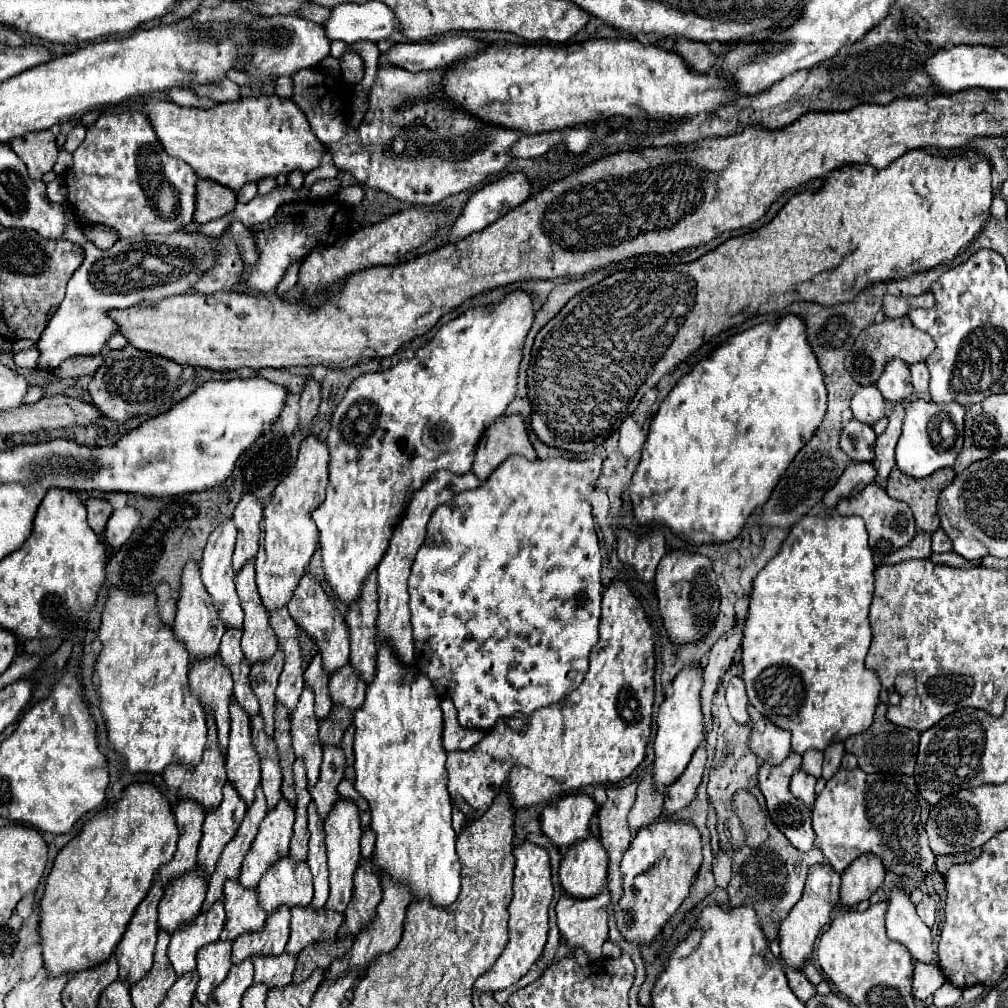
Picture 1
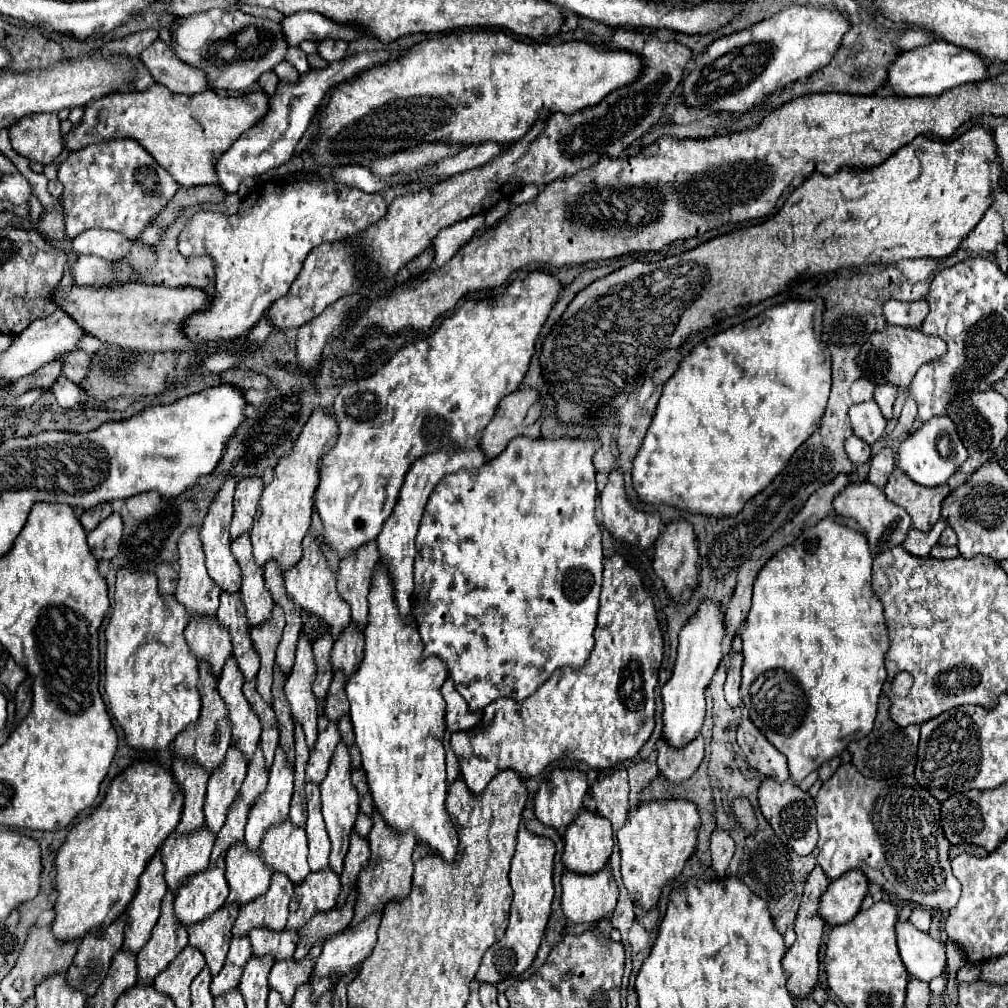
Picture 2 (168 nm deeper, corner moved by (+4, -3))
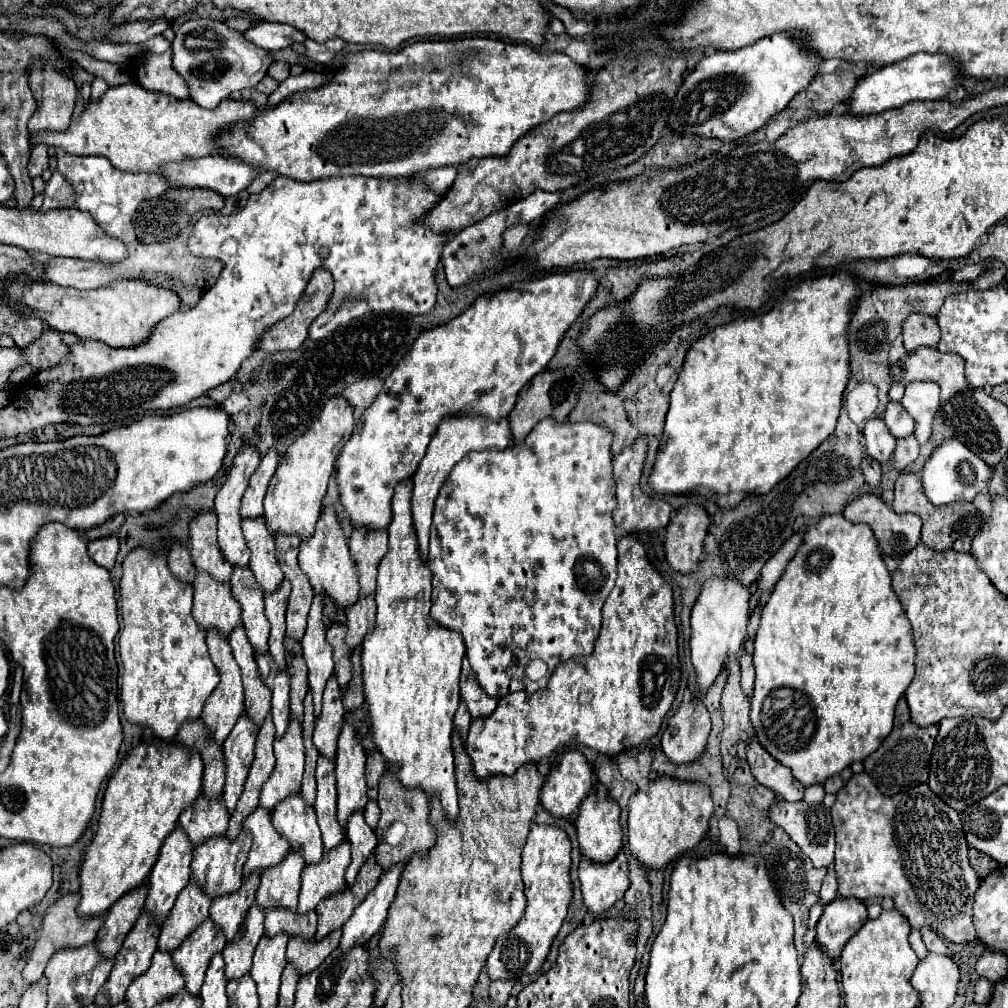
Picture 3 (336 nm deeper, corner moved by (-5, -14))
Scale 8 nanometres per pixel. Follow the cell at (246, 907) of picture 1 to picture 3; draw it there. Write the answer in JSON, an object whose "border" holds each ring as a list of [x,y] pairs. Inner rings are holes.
{"border":[[[261,807],[255,809],[255,815],[243,823],[243,831],[247,831],[253,837],[253,845],[247,857],[247,863],[243,867],[243,877],[249,877],[251,873],[263,873],[287,857],[287,843],[275,835],[275,829],[271,827],[271,815],[263,811]]]}

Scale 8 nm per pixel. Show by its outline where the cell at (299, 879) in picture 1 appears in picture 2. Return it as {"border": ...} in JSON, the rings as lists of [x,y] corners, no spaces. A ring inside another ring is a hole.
{"border":[[[288,820],[282,824],[276,824],[274,828],[266,830],[266,836],[262,838],[262,856],[272,870],[280,870],[288,874],[288,878],[298,884],[302,882],[308,872],[308,840],[306,830],[300,826],[294,826]]]}

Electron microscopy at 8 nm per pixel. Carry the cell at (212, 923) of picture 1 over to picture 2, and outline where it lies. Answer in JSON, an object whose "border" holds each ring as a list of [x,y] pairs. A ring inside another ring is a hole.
{"border":[[[224,856],[218,864],[208,864],[206,872],[188,876],[176,894],[174,910],[182,924],[192,926],[216,912],[228,898],[228,884],[224,878]]]}

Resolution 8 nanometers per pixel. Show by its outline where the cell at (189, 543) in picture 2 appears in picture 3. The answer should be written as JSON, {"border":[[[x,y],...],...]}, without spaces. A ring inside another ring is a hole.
{"border":[[[203,511],[191,521],[191,559],[199,573],[211,575],[217,583],[229,583],[233,567],[223,559],[217,547],[215,513]]]}

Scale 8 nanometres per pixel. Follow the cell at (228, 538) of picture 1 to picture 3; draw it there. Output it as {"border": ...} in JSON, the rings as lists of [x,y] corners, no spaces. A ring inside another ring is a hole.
{"border":[[[245,445],[241,447],[239,455],[235,457],[235,463],[227,475],[227,481],[223,483],[223,487],[219,489],[217,497],[215,497],[215,515],[219,519],[219,537],[217,537],[217,543],[219,543],[219,549],[223,551],[223,557],[225,561],[231,563],[231,567],[241,567],[245,569],[249,565],[249,551],[247,551],[247,545],[245,545],[245,539],[243,539],[243,533],[241,533],[241,515],[239,515],[239,505],[241,505],[241,499],[243,499],[243,493],[249,485],[249,477],[255,473],[255,469],[259,467],[259,455],[255,455],[255,449],[251,445]]]}

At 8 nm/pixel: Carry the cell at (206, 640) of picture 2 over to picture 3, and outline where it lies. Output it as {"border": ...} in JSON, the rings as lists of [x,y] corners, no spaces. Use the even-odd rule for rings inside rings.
{"border":[[[197,575],[193,589],[193,619],[205,633],[217,631],[221,637],[229,637],[241,625],[241,611],[231,599],[231,589],[211,583],[207,575]]]}

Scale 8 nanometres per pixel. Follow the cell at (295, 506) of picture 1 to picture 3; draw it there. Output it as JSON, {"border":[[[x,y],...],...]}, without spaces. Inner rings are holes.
{"border":[[[341,397],[329,399],[313,423],[313,427],[303,433],[281,459],[265,499],[265,521],[271,535],[299,535],[299,541],[305,543],[315,533],[315,525],[321,515],[321,501],[327,493],[327,483],[333,473],[333,463],[353,433],[353,407],[349,407]]]}

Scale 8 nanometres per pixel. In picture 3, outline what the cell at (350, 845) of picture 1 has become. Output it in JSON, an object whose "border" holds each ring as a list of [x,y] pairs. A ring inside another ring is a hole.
{"border":[[[345,721],[345,727],[337,743],[335,779],[337,779],[337,821],[347,835],[347,821],[355,811],[363,811],[367,805],[365,787],[365,753],[353,731]]]}

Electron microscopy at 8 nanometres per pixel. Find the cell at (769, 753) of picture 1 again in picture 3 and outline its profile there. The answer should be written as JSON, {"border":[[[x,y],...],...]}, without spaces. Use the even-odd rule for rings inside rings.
{"border":[[[757,741],[749,745],[751,747],[747,747],[747,759],[753,777],[761,785],[773,789],[777,797],[785,801],[801,801],[805,787],[793,777],[793,773],[787,767],[783,767],[779,761],[775,761]]]}

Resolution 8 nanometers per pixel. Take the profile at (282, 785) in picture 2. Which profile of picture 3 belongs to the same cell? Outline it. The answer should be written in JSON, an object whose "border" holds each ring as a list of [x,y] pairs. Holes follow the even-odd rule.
{"border":[[[291,721],[287,735],[275,741],[275,757],[277,757],[275,771],[271,773],[271,779],[267,779],[267,783],[263,785],[259,801],[259,805],[269,813],[273,813],[283,799],[299,793],[305,765],[305,751],[299,735],[299,723]]]}

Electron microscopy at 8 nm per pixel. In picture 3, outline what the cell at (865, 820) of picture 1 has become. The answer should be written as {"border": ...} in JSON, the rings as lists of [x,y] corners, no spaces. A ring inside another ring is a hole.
{"border":[[[867,773],[853,775],[837,793],[837,801],[831,807],[831,819],[837,837],[835,875],[839,883],[839,895],[861,901],[891,897],[895,901],[895,909],[909,919],[911,927],[931,927],[951,943],[975,941],[971,895],[975,893],[975,887],[979,887],[981,877],[969,865],[969,845],[961,829],[959,813],[943,803],[927,785],[911,787],[895,797],[883,797],[883,805],[877,811],[869,811],[865,807],[871,795],[879,795],[877,787],[871,783],[871,777]]]}

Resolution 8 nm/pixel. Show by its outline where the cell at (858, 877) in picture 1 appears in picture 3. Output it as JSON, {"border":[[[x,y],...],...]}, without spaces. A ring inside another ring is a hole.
{"border":[[[837,897],[825,909],[817,923],[817,941],[829,957],[839,957],[845,943],[865,925],[867,907],[859,899]]]}

